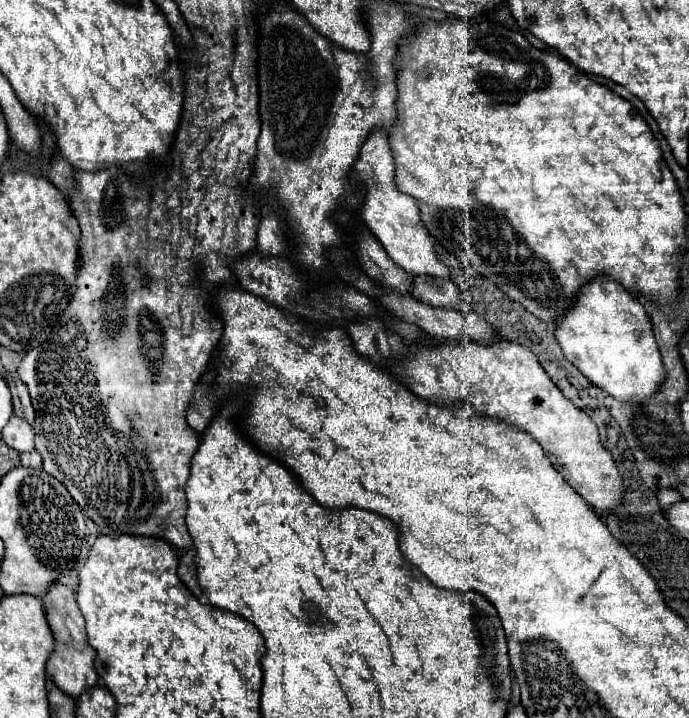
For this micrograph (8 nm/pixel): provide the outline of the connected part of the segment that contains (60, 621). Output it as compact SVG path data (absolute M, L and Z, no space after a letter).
M56 583L42 597L42 601L46 605L46 617L50 621L50 629L52 629L54 639L56 639L56 649L50 655L50 661L48 661L48 675L54 679L54 683L66 695L78 699L84 691L90 691L92 687L98 685L98 673L96 673L96 667L94 667L96 651L86 641L84 617L82 617L78 605L76 605L76 595L68 587Z

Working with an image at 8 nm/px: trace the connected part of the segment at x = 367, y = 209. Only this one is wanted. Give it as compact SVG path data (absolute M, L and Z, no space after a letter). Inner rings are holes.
M378 129L378 133L370 133L368 141L362 145L362 151L358 155L358 161L354 163L354 171L362 181L366 181L366 197L360 211L360 217L364 223L372 229L372 233L378 237L386 253L392 257L396 265L400 265L406 273L416 277L432 277L432 279L450 279L448 267L436 257L434 241L430 233L424 229L424 223L420 219L418 201L406 193L398 191L396 179L394 179L394 157L388 145L386 135Z

